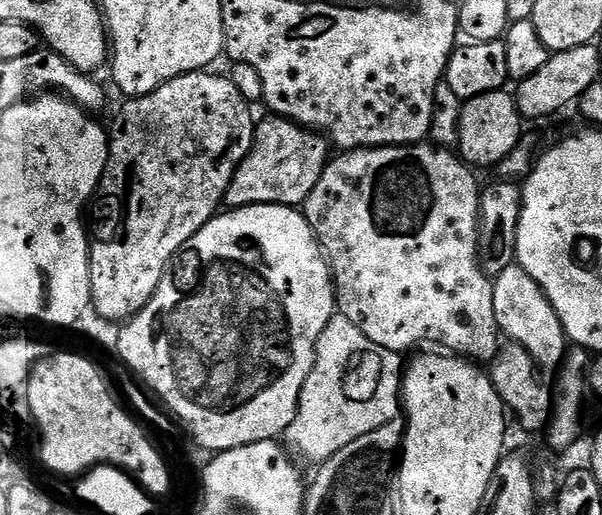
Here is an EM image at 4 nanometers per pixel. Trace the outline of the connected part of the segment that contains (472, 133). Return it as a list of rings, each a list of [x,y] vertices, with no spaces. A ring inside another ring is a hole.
[[[507,90],[467,100],[460,108],[460,120],[457,123],[455,146],[460,158],[473,169],[503,164],[504,158],[520,143],[520,123],[522,116],[516,108],[516,100]]]

